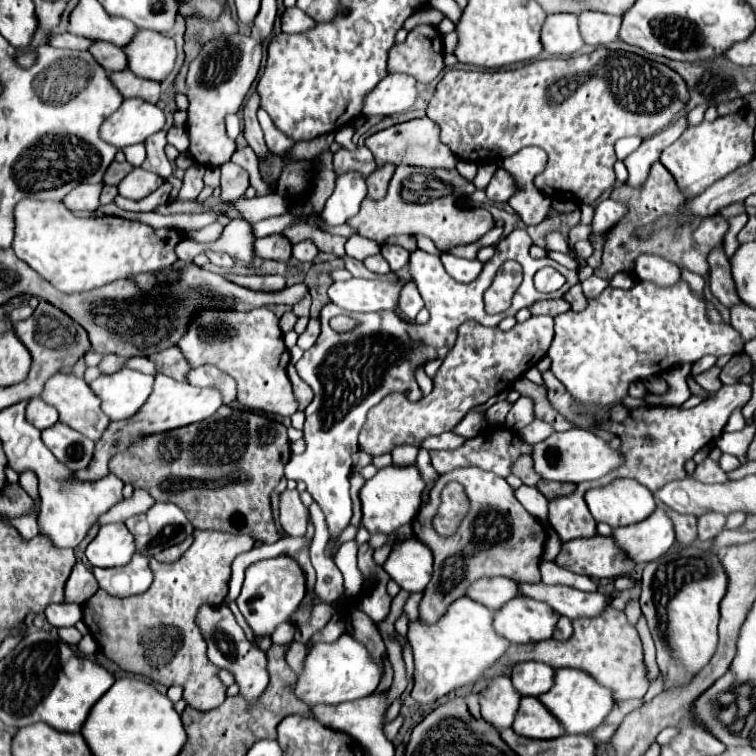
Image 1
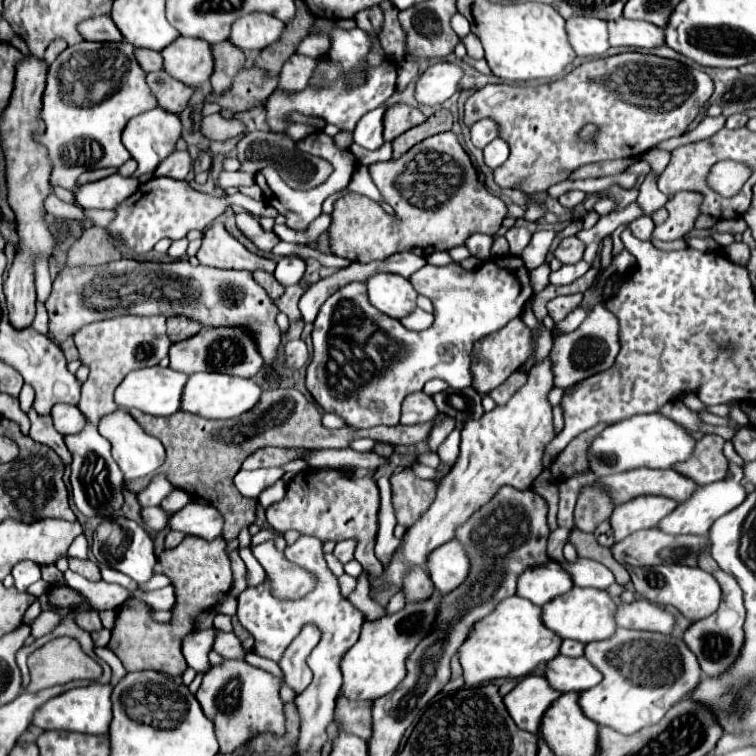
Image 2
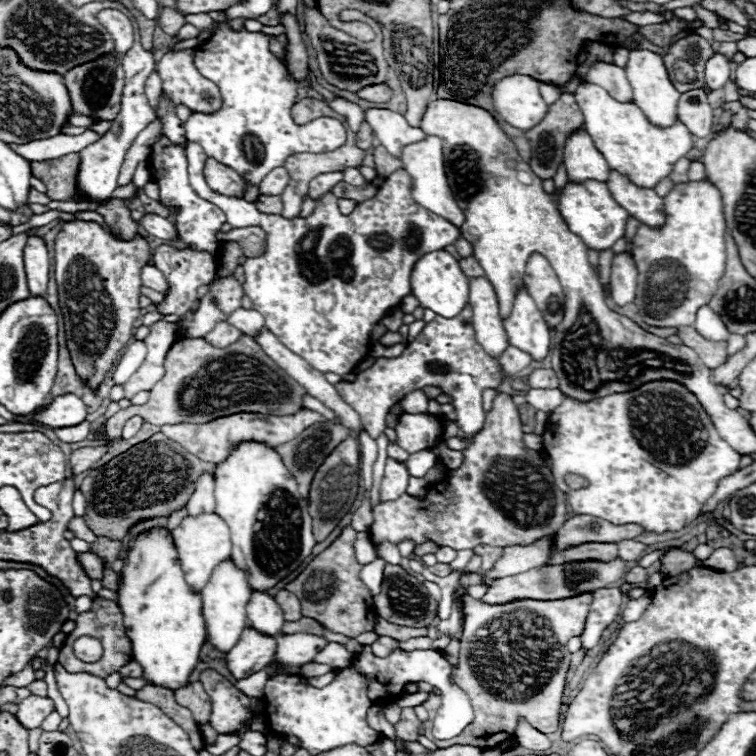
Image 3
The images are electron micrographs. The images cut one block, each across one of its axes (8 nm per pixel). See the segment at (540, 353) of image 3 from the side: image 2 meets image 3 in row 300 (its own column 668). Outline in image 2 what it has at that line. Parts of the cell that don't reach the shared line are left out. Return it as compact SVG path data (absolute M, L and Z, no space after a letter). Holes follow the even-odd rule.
M729 462L729 467L732 478L718 480L718 482L712 482L712 484L706 484L706 486L700 486L686 502L678 504L674 508L674 512L670 512L666 518L662 518L662 522L658 522L658 530L666 532L666 534L672 534L672 536L678 536L678 534L696 534L696 536L702 536L702 534L706 534L710 530L710 526L720 516L724 516L726 512L734 510L746 498L746 492L740 486L742 468L731 462Z

